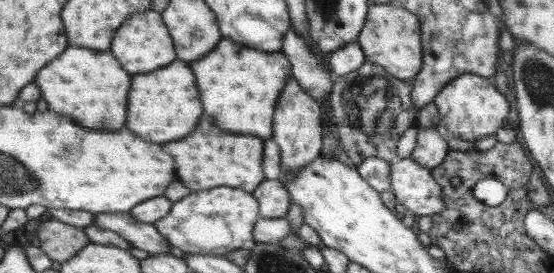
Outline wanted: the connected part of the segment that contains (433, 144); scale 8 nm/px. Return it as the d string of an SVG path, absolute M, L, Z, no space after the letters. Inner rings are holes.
M436 127L418 128L416 147L410 154L412 160L416 160L420 165L432 169L432 167L437 167L447 159L446 153L448 153L448 145L436 133Z

